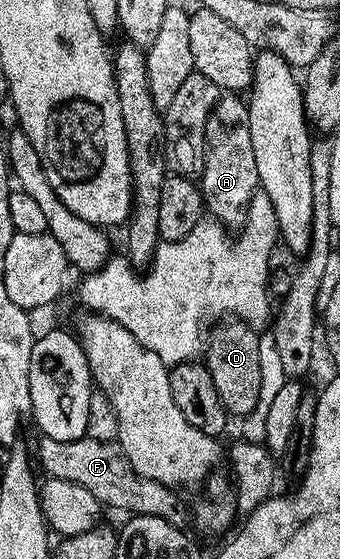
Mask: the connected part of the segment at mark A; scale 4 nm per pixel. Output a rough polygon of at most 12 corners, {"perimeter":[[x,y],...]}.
{"perimeter":[[244,96],[206,123],[199,176],[208,216],[241,228],[260,179]]}

